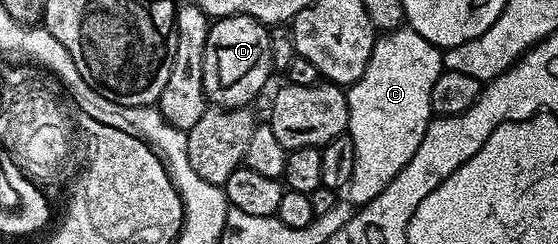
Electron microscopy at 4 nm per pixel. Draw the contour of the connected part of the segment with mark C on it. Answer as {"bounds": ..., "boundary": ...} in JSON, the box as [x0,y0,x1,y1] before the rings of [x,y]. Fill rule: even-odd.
{"bounds":[345,26,444,205],"boundary":[[[402,26],[376,39],[365,72],[346,93],[349,108],[347,133],[353,140],[354,162],[353,174],[350,176],[350,184],[345,188],[345,195],[347,194],[353,205],[367,205],[372,202],[392,182],[393,176],[412,159],[433,117],[429,104],[430,93],[444,69],[440,47],[431,45],[411,27]]]}

